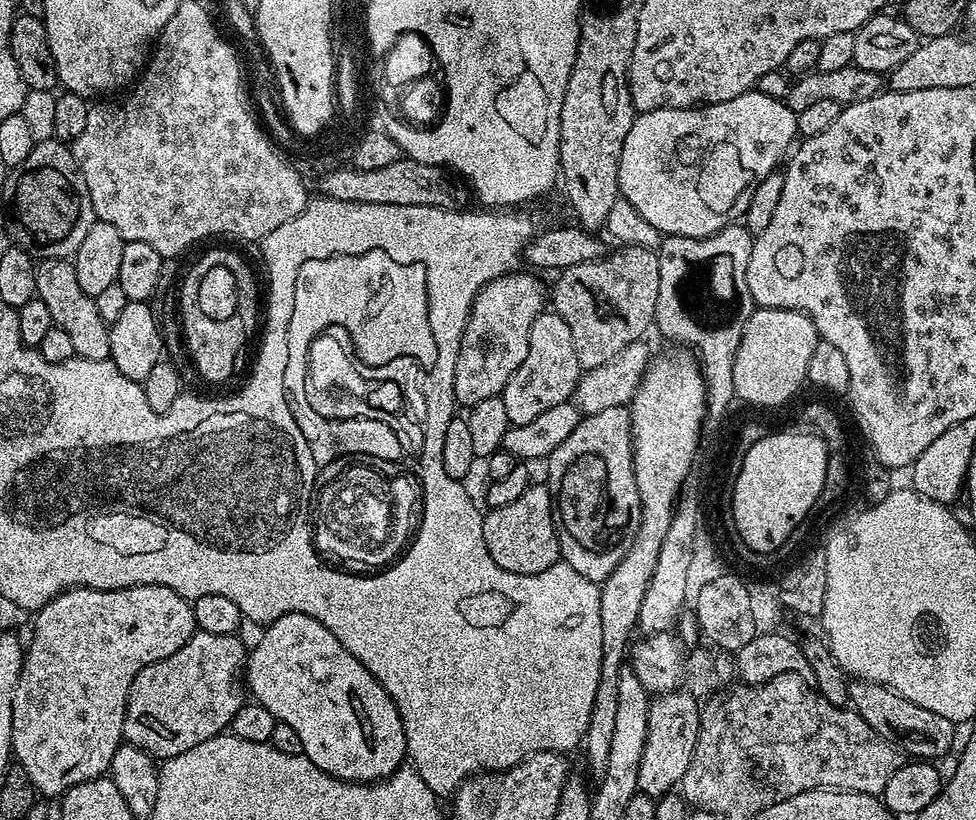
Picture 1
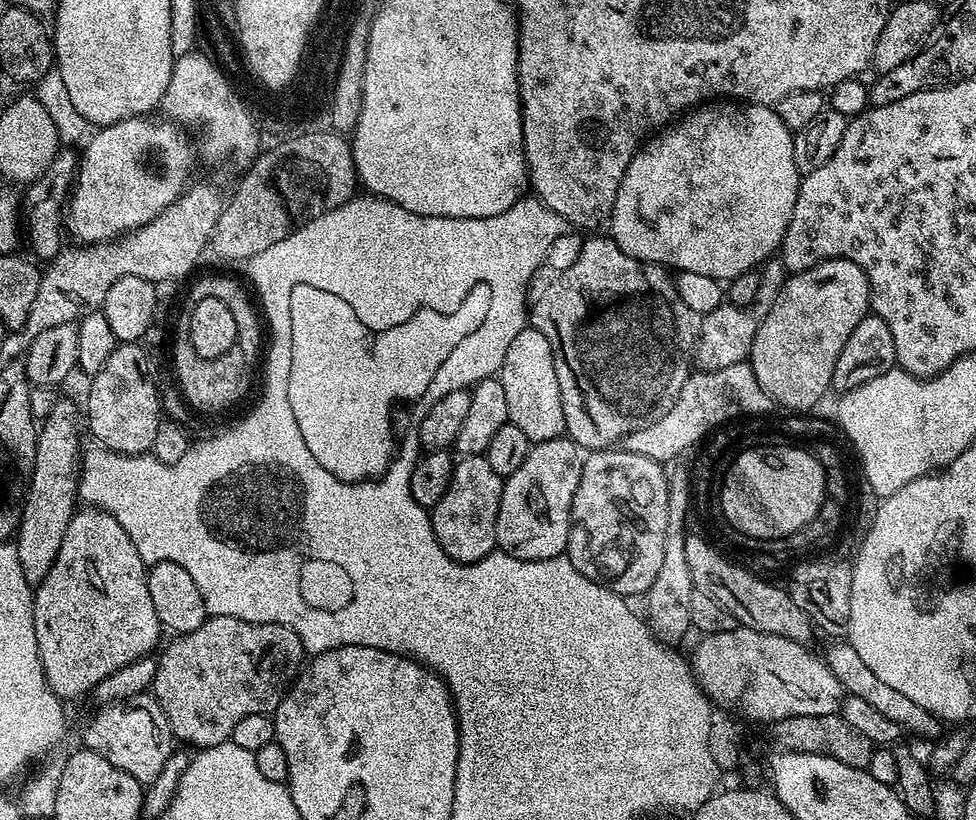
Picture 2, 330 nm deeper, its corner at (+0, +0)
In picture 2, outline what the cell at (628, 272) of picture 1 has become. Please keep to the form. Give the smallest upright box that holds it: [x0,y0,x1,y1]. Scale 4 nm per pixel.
[530,235,702,450]

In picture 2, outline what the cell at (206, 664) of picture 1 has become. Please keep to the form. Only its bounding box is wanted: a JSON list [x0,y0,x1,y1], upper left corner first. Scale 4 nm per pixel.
[150,616,306,750]

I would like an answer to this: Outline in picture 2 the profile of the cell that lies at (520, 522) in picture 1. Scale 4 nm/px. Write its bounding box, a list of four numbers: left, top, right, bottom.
[496,436,581,560]

